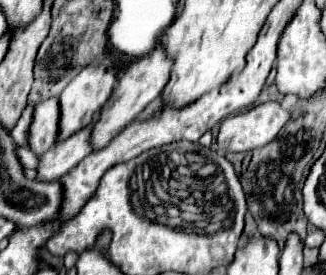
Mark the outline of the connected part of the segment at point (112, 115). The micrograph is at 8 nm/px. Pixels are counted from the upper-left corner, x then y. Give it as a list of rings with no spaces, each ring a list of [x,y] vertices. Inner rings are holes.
[[[157,45],[151,53],[147,53],[145,57],[139,57],[135,61],[131,61],[123,75],[119,77],[109,101],[103,105],[101,109],[101,117],[99,121],[95,123],[93,127],[93,133],[91,133],[91,143],[93,143],[93,149],[103,149],[121,129],[125,129],[155,97],[159,97],[163,93],[163,87],[167,85],[169,81],[169,75],[171,75],[171,67],[173,67],[173,59],[165,55],[165,47],[163,45]]]

